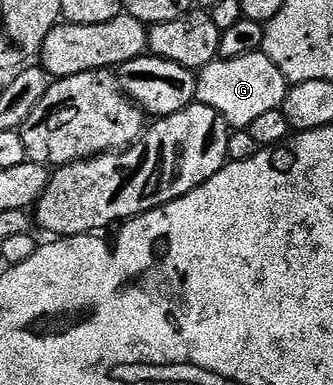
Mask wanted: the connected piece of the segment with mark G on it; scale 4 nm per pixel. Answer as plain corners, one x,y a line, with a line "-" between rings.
263,52
242,55
238,59
217,59
196,73
196,101
214,107
222,119
233,129
246,129
254,119
266,111
284,108
290,83
282,71

